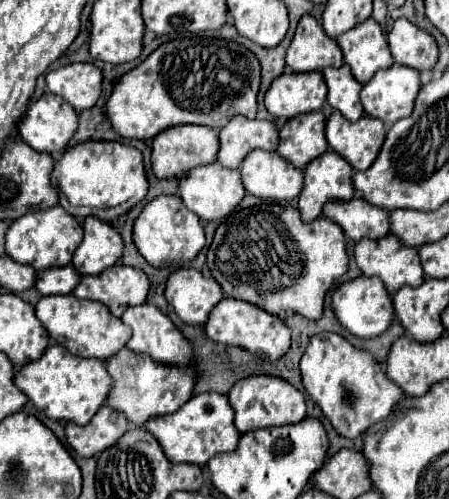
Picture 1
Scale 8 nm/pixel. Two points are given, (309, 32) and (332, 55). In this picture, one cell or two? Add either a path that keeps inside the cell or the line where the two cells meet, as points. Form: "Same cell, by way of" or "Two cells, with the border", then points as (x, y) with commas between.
Same cell, by way of (315, 49)

